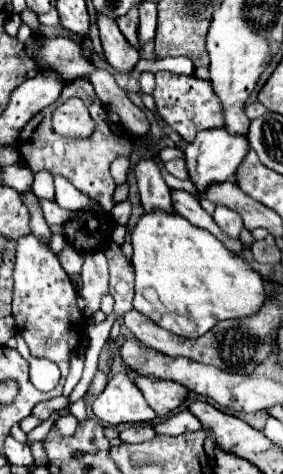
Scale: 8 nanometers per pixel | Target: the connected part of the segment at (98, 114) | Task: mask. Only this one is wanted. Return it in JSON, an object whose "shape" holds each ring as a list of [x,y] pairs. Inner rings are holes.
{"shape":[[[76,79],[76,81],[66,83],[64,89],[62,89],[60,99],[56,99],[56,105],[44,109],[44,111],[38,111],[24,125],[24,129],[20,131],[20,137],[18,137],[18,153],[20,153],[22,161],[24,161],[24,165],[34,175],[36,175],[36,171],[50,171],[52,175],[66,177],[80,193],[96,199],[106,213],[110,213],[110,209],[114,207],[112,193],[116,189],[114,179],[110,175],[110,163],[118,155],[128,155],[130,149],[132,149],[132,139],[118,125],[114,125],[108,119],[106,107],[100,103],[100,99],[96,99],[92,83],[86,81],[86,79]],[[70,97],[82,97],[86,107],[90,107],[90,115],[92,115],[92,121],[96,125],[92,135],[80,137],[80,139],[68,139],[68,137],[62,137],[62,135],[58,135],[54,131],[54,127],[52,127],[52,113],[56,111],[58,105],[62,105]]]}

